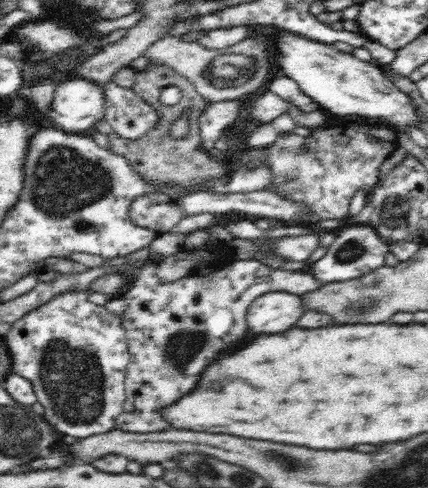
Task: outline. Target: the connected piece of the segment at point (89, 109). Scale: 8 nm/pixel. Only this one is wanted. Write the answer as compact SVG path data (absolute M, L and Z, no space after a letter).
M66 78L58 82L58 88L54 90L53 109L46 116L38 114L39 119L49 118L53 127L64 133L82 134L95 130L96 124L105 120L106 117L106 89L103 84L82 78Z

